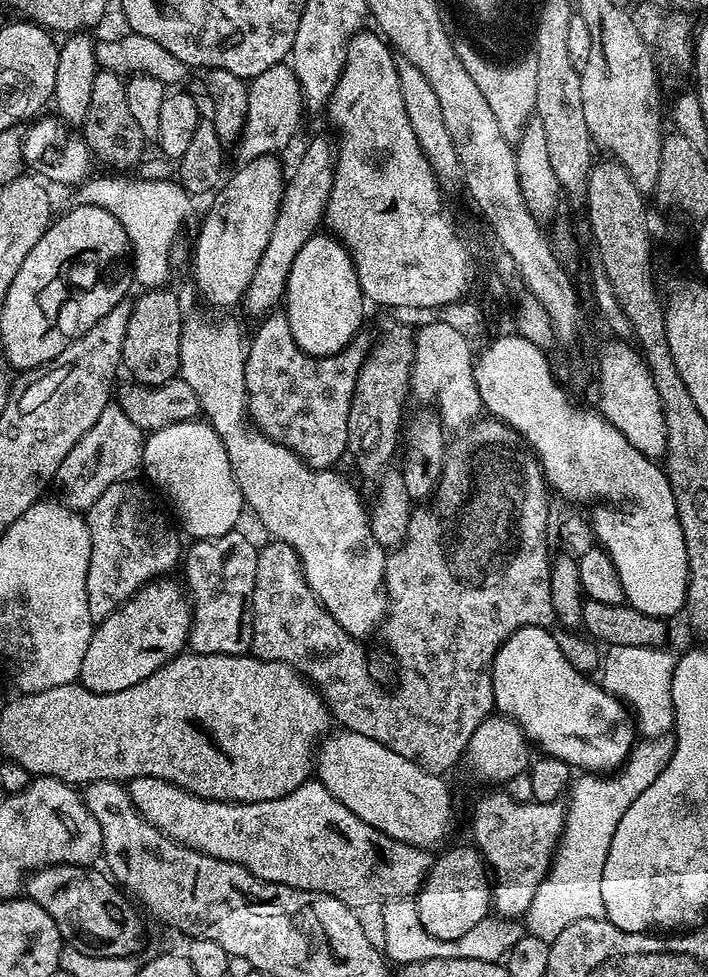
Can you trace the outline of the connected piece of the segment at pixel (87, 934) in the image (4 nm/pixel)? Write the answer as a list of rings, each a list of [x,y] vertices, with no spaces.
[[[55,864],[31,873],[25,879],[22,888],[27,899],[42,906],[46,914],[54,918],[54,926],[58,926],[60,939],[67,947],[76,948],[82,954],[102,958],[135,957],[137,955],[135,952],[144,944],[144,920],[136,913],[137,905],[103,871],[102,873],[92,871],[96,870],[78,864]]]

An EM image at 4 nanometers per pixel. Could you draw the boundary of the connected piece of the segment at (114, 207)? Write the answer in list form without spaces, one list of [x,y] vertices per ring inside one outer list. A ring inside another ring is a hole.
[[[126,174],[91,177],[82,186],[83,203],[96,205],[114,215],[127,232],[130,245],[130,272],[141,289],[163,288],[172,272],[172,247],[176,235],[188,216],[190,197],[179,182],[172,180],[138,180]]]

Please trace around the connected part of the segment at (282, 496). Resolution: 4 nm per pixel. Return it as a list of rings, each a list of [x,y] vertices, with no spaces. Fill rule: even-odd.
[[[189,315],[184,322],[184,329],[180,332],[180,371],[179,379],[186,382],[186,386],[190,386],[190,390],[194,390],[194,394],[198,394],[198,402],[200,403],[200,411],[206,417],[207,423],[210,424],[217,432],[218,438],[221,439],[225,446],[226,454],[229,456],[229,461],[232,463],[233,476],[240,487],[243,496],[243,503],[250,509],[254,515],[260,519],[260,524],[269,532],[269,537],[272,540],[281,540],[286,546],[290,546],[298,554],[300,559],[300,568],[304,571],[304,581],[310,586],[310,590],[316,595],[321,606],[334,618],[334,622],[338,622],[338,626],[342,626],[342,630],[349,632],[351,636],[357,638],[365,638],[372,631],[379,629],[384,623],[384,618],[388,610],[388,595],[384,593],[384,561],[386,559],[386,549],[374,538],[372,533],[372,525],[370,523],[370,512],[367,507],[360,505],[360,496],[356,493],[356,488],[344,476],[339,476],[339,471],[329,470],[326,468],[311,468],[309,464],[305,464],[300,457],[290,451],[286,446],[282,446],[278,442],[274,442],[269,436],[264,435],[259,428],[250,426],[250,417],[248,415],[248,395],[246,394],[246,382],[244,381],[244,354],[246,351],[246,336],[240,333],[240,328],[232,320],[220,320],[215,324],[212,320],[207,320],[204,316]]]

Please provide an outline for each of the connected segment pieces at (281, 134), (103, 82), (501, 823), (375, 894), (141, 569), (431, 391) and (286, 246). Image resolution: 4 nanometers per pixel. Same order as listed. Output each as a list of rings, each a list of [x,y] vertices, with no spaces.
[[[287,63],[270,66],[262,74],[251,77],[248,84],[248,105],[246,122],[240,131],[238,149],[240,160],[247,162],[254,158],[280,154],[300,128],[300,115],[306,112],[304,96],[294,70]]]
[[[97,71],[94,78],[94,87],[90,93],[90,110],[86,110],[86,118],[82,125],[82,135],[85,142],[88,143],[88,150],[99,161],[104,160],[106,163],[116,167],[116,170],[130,170],[144,156],[144,147],[146,141],[142,130],[138,130],[138,125],[134,123],[134,118],[130,115],[130,106],[126,102],[126,90],[124,89],[125,81],[119,72]]]
[[[488,790],[488,793],[476,804],[476,813],[472,816],[472,836],[475,847],[480,849],[485,864],[488,865],[492,882],[492,906],[495,915],[500,918],[520,918],[527,912],[530,902],[534,902],[534,894],[540,883],[548,876],[552,866],[552,858],[556,855],[556,845],[560,835],[564,833],[563,803],[555,804],[519,804],[508,797],[507,791]]]
[[[134,778],[133,780],[127,781],[126,787],[130,798],[134,802],[134,806],[142,814],[142,818],[146,818],[146,822],[153,824],[163,836],[169,836],[174,842],[178,842],[190,850],[198,850],[210,858],[234,862],[238,866],[242,866],[246,870],[253,872],[259,880],[265,880],[271,884],[290,886],[298,890],[310,890],[311,892],[330,894],[334,898],[338,898],[338,902],[342,902],[346,907],[353,910],[368,908],[371,904],[383,906],[390,900],[403,900],[405,898],[415,897],[416,893],[420,891],[420,888],[424,884],[424,880],[428,877],[428,871],[432,869],[434,856],[431,851],[416,848],[413,844],[407,844],[406,842],[398,842],[394,838],[390,838],[384,832],[378,831],[374,826],[362,822],[362,818],[358,818],[358,814],[346,810],[346,806],[342,806],[342,802],[338,802],[338,798],[334,798],[334,794],[330,794],[330,790],[326,790],[326,786],[321,784],[319,779],[316,778],[308,779],[305,784],[298,786],[298,790],[294,790],[282,798],[274,798],[266,802],[254,802],[253,804],[227,804],[221,800],[207,800],[201,796],[190,794],[186,790],[182,790],[178,786],[174,786],[170,782],[159,780],[158,778]]]
[[[135,479],[119,480],[114,486],[110,486],[110,490],[106,490],[106,494],[102,494],[102,498],[98,498],[98,502],[94,502],[92,508],[87,509],[86,519],[88,521],[88,529],[90,530],[90,566],[86,570],[86,598],[90,606],[90,614],[94,618],[103,618],[114,614],[124,605],[132,595],[134,595],[145,584],[150,584],[154,580],[167,577],[172,567],[179,565],[182,560],[182,547],[180,548],[180,540],[176,537],[174,529],[168,525],[168,520],[162,513],[156,509],[156,504],[152,501],[152,496],[140,484],[135,484]]]
[[[437,318],[431,322],[432,324],[422,325],[420,329],[417,327],[414,332],[416,345],[412,358],[410,392],[413,397],[416,395],[420,400],[433,400],[436,403],[435,411],[445,429],[460,427],[463,429],[482,412],[476,385],[474,348],[472,352],[471,346],[468,345],[469,337],[463,332],[454,330],[454,326]]]
[[[316,136],[304,148],[296,169],[291,169],[284,186],[284,197],[280,200],[280,209],[274,222],[274,230],[270,234],[270,242],[266,242],[266,250],[262,250],[262,258],[254,270],[254,276],[250,278],[248,289],[244,292],[242,308],[245,308],[250,315],[260,318],[269,310],[275,309],[284,299],[284,287],[290,274],[290,266],[294,266],[294,254],[302,250],[302,246],[310,237],[317,235],[324,219],[324,207],[330,196],[332,183],[334,182],[334,170],[336,169],[336,153],[333,141],[328,141],[324,136]]]

